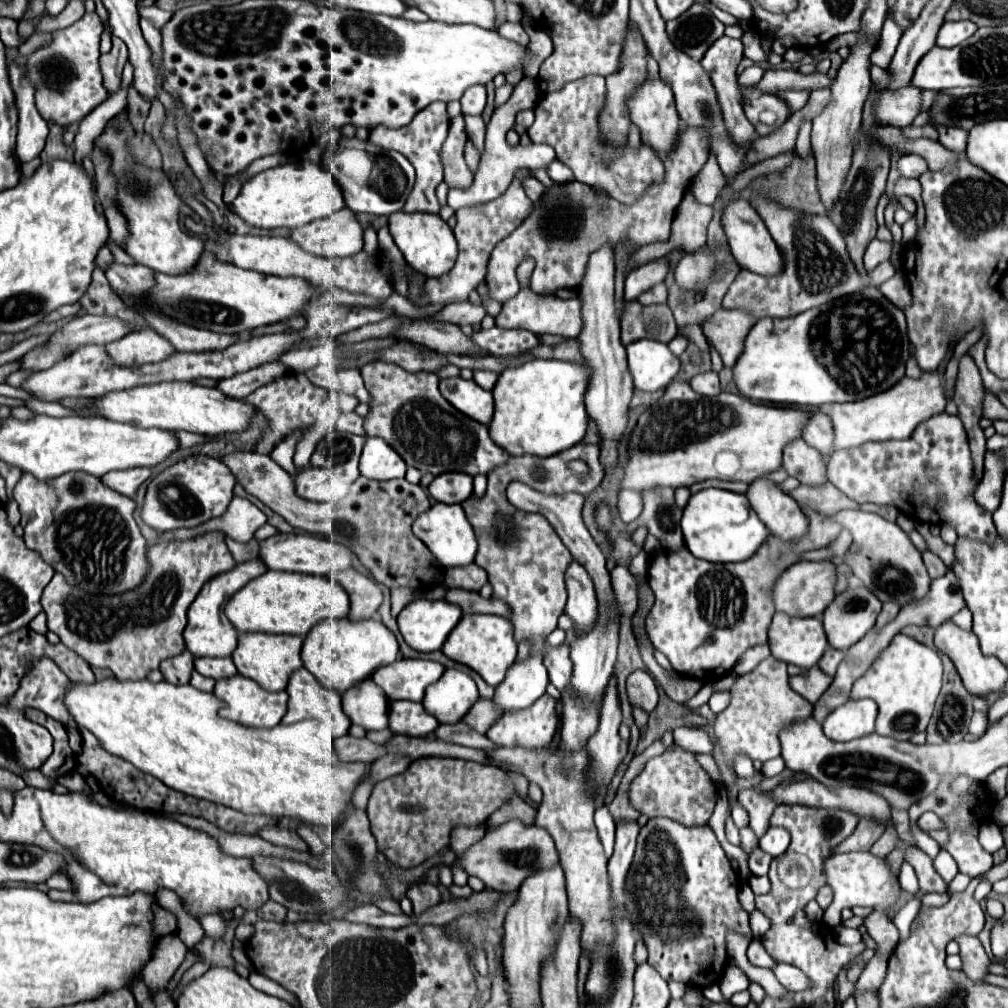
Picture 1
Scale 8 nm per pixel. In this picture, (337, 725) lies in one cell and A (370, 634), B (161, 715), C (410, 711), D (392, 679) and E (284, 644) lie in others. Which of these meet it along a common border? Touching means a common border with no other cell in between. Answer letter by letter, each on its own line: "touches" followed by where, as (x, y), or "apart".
A: touches (319, 680)
B: touches (313, 719)
C: apart
D: apart
E: touches (290, 675)

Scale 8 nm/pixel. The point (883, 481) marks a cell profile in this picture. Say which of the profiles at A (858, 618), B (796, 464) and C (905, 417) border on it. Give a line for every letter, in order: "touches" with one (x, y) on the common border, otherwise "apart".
A: apart
B: touches (826, 471)
C: touches (889, 439)

